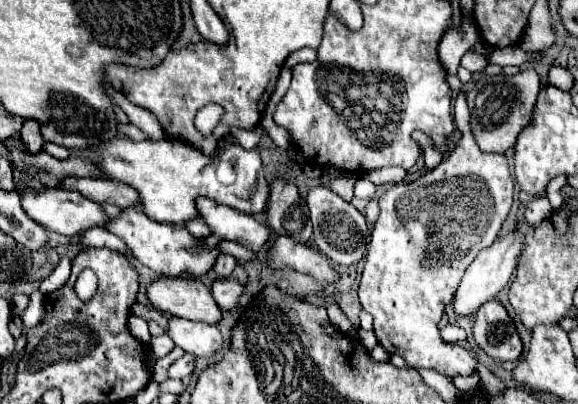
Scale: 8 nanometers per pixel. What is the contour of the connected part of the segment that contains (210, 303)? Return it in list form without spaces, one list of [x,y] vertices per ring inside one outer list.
[[[160,277],[148,287],[148,301],[162,313],[216,325],[222,311],[210,289],[200,279],[166,279]]]

